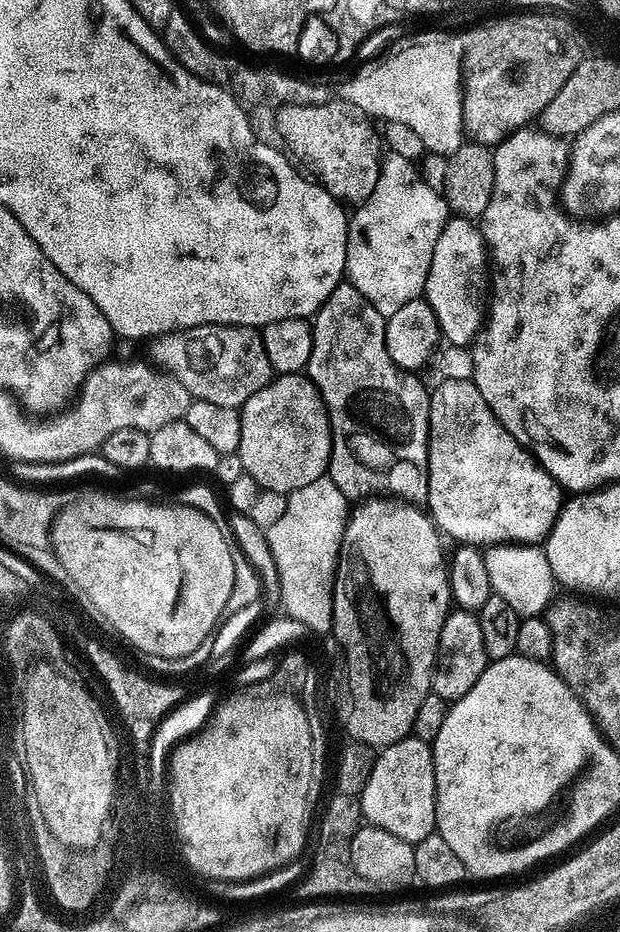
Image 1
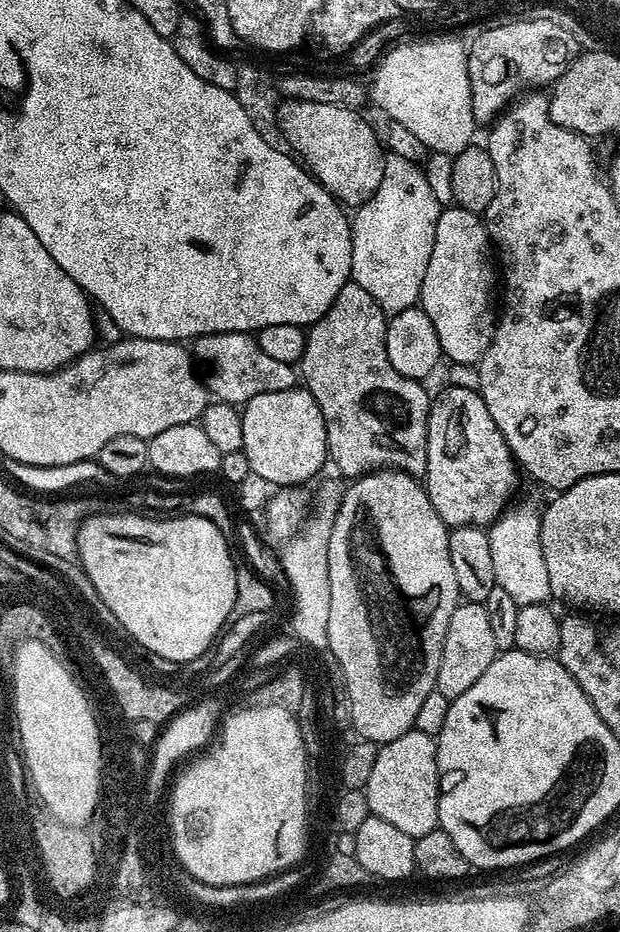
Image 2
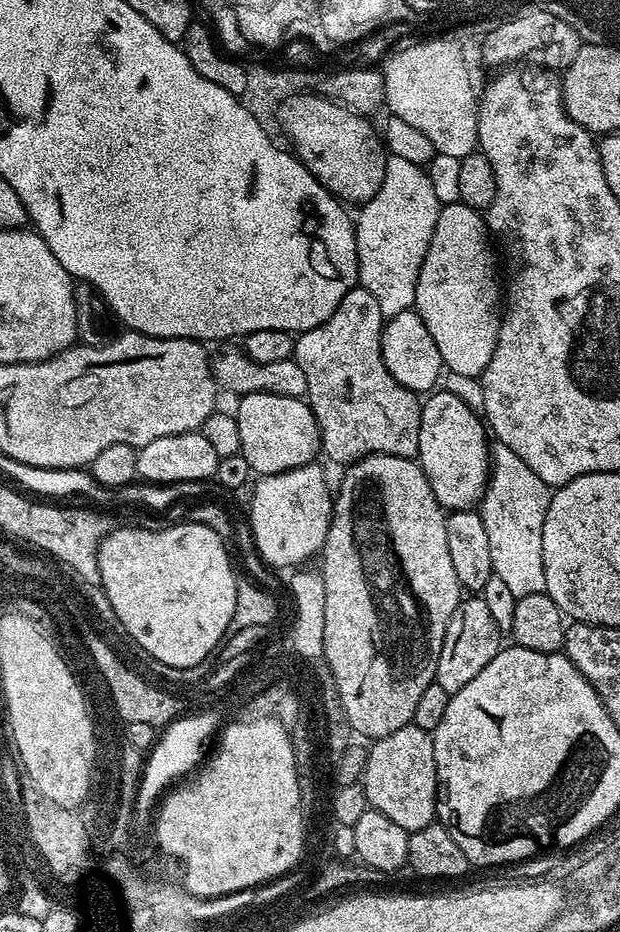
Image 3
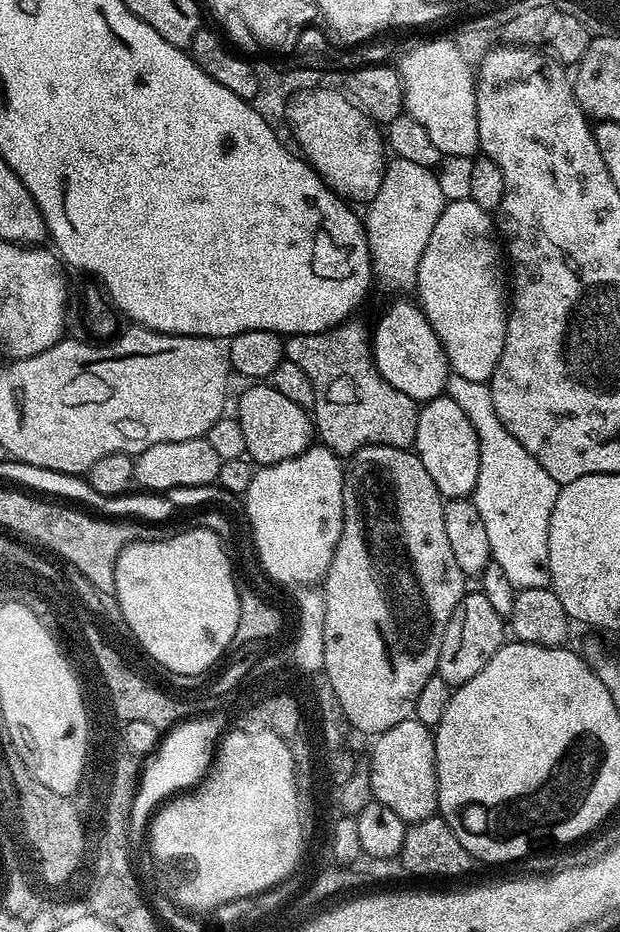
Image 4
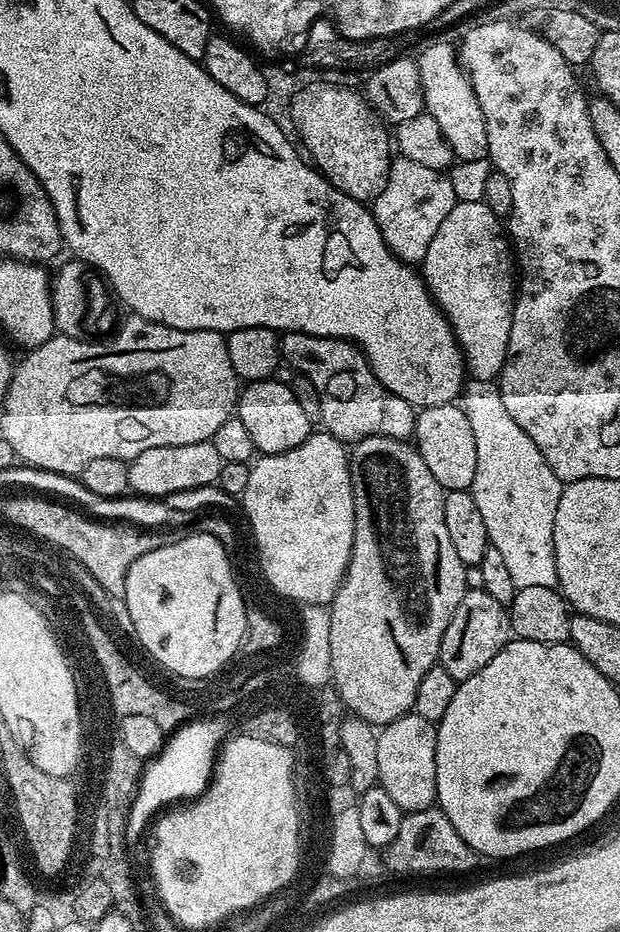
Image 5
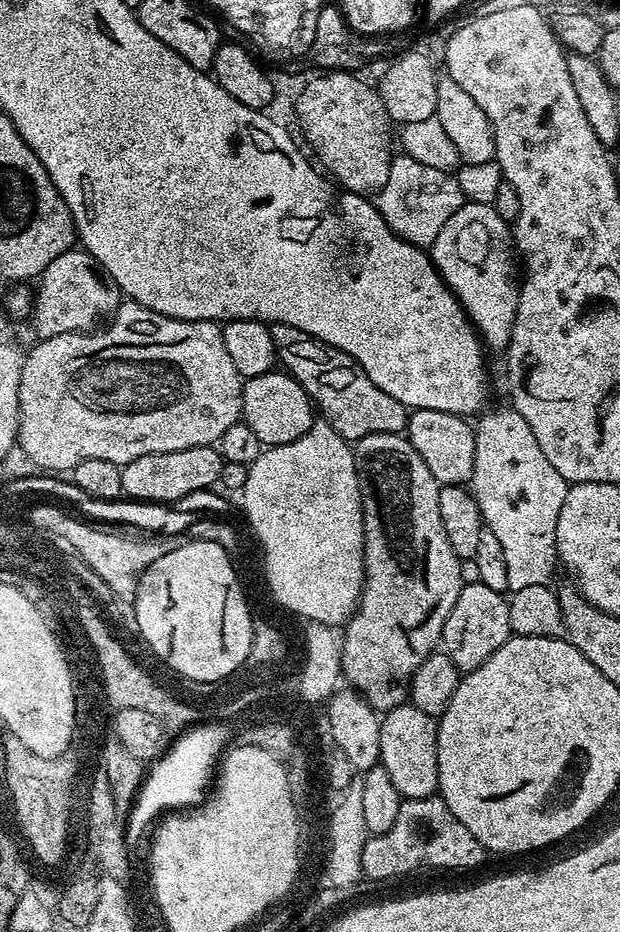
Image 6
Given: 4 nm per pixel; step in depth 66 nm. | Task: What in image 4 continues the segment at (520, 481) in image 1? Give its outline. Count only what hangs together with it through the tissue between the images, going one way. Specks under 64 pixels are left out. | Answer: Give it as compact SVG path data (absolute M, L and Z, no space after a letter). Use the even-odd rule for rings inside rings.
M441 394L419 409L414 451L422 466L426 466L430 478L434 478L434 486L438 486L441 496L449 500L457 500L459 496L471 497L478 482L480 443L478 434L474 434L474 426L470 426L470 418L466 418L458 402Z

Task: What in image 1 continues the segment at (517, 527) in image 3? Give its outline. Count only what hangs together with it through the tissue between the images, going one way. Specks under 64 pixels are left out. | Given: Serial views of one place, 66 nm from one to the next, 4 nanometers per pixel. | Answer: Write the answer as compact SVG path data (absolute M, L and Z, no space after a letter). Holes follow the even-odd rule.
M493 544L483 549L484 565L486 566L486 578L495 596L502 598L521 618L540 616L554 598L552 591L557 591L558 585L554 574L550 570L550 562L546 558L543 547L534 544Z

